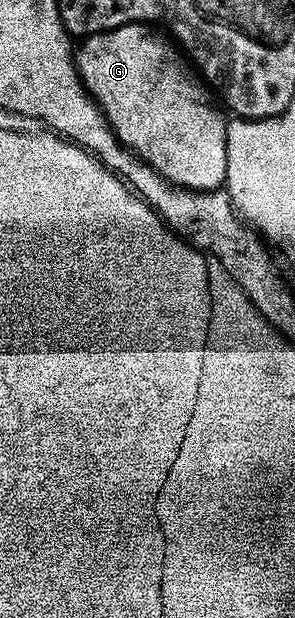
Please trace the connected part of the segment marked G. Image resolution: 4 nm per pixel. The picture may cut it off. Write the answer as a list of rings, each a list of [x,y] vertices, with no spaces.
[[[126,24],[86,37],[80,43],[83,45],[80,48],[78,45],[73,52],[79,82],[102,110],[120,145],[148,164],[162,180],[191,192],[222,189],[227,182],[228,117],[219,113],[220,105],[189,63],[188,57],[166,35],[158,34],[163,35],[145,24]]]

